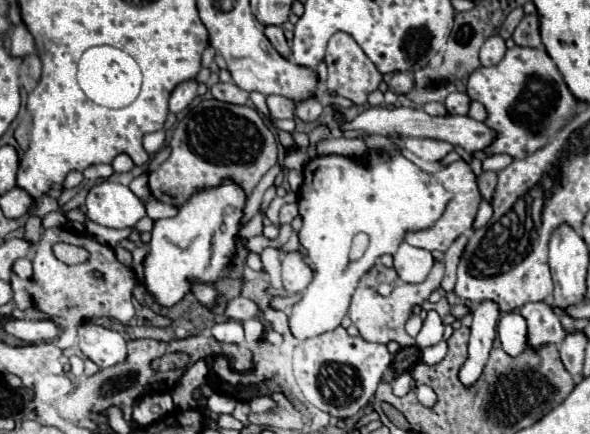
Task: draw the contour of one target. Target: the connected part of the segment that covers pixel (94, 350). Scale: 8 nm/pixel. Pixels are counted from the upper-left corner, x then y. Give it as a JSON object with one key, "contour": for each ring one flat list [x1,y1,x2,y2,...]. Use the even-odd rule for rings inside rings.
{"contour":[[89,325,79,331,79,347,97,367,113,367,127,359,125,339,111,329]]}

